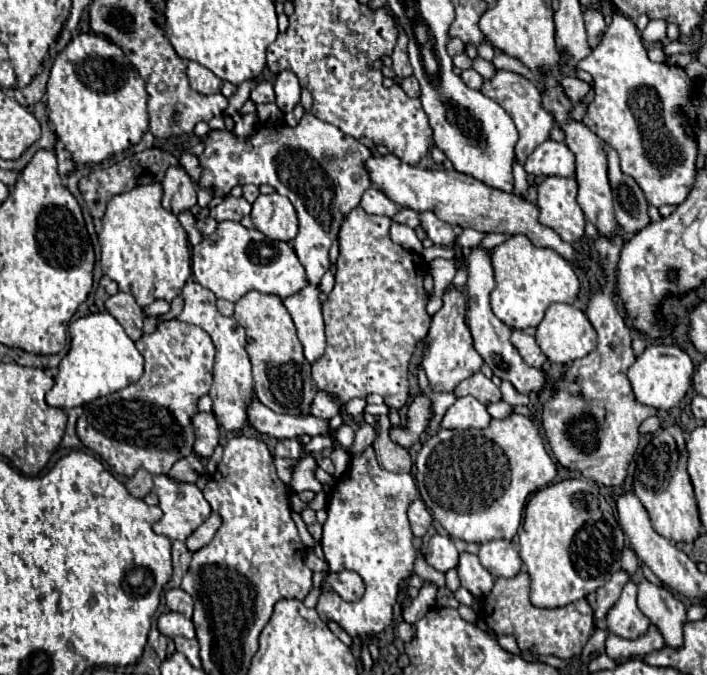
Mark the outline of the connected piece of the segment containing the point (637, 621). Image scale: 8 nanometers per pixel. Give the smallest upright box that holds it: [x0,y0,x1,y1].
[606,582,650,638]

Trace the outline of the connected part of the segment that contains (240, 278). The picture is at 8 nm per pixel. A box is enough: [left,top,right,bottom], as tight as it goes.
[192,222,306,302]

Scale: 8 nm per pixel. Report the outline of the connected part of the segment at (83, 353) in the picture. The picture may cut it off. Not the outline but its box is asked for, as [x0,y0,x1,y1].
[46,312,144,408]

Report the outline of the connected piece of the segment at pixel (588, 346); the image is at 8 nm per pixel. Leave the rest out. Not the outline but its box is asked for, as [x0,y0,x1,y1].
[536,304,596,364]

